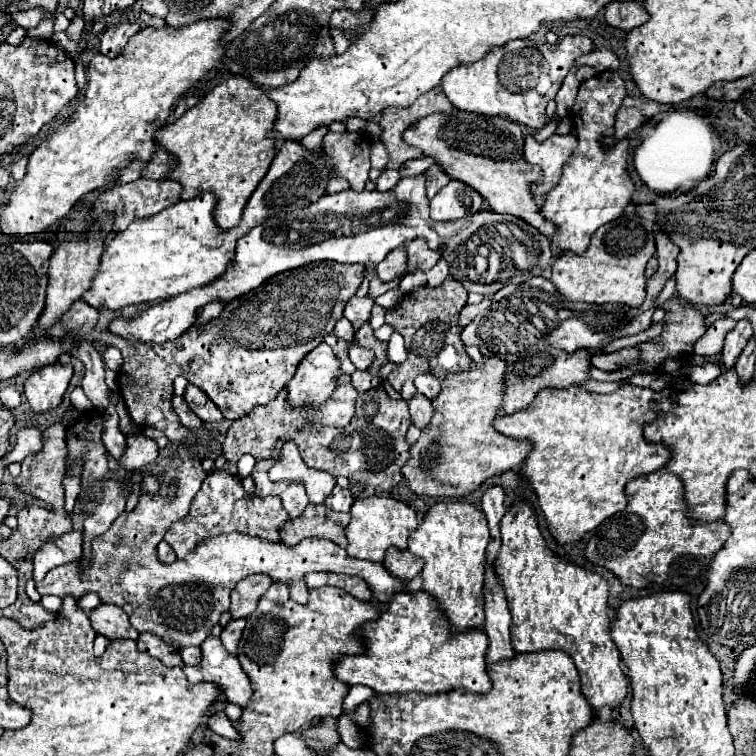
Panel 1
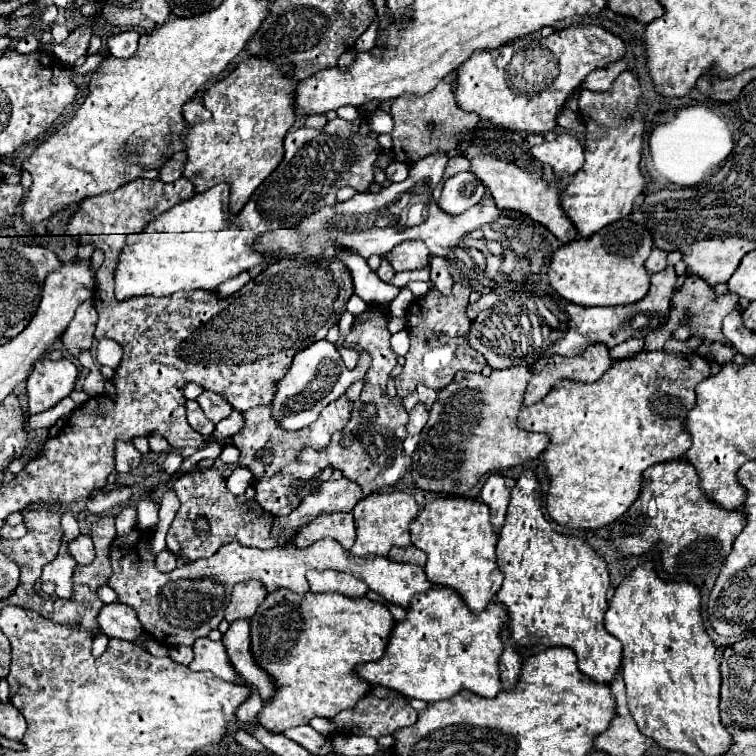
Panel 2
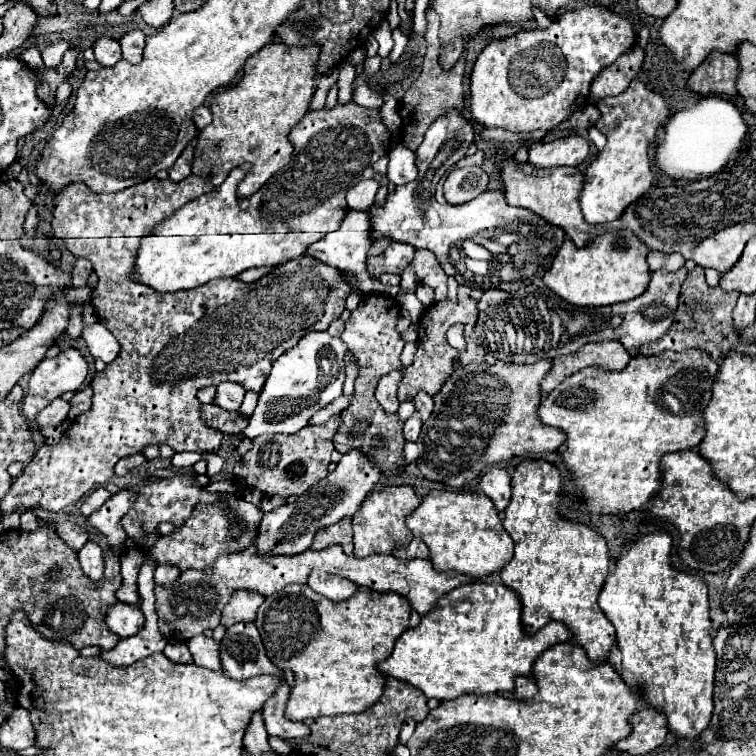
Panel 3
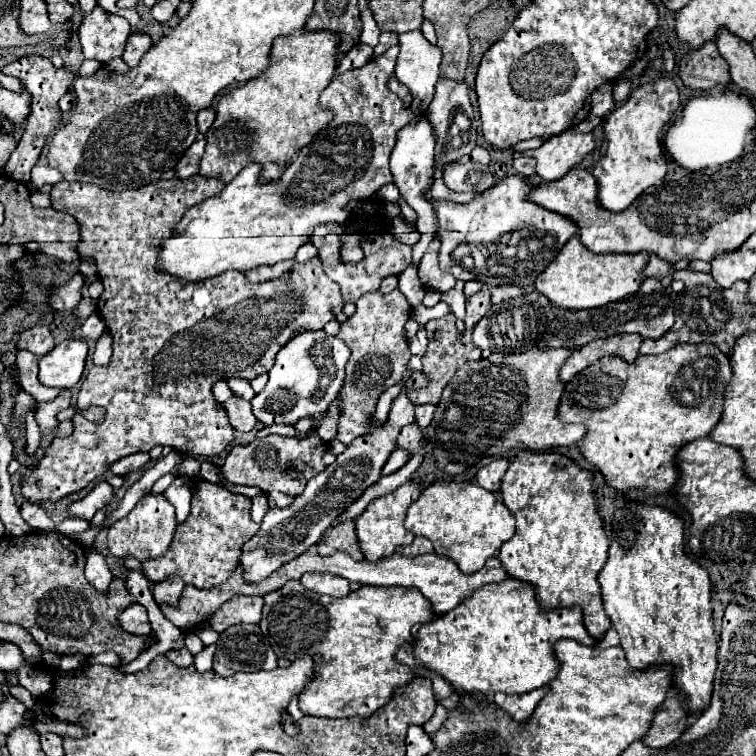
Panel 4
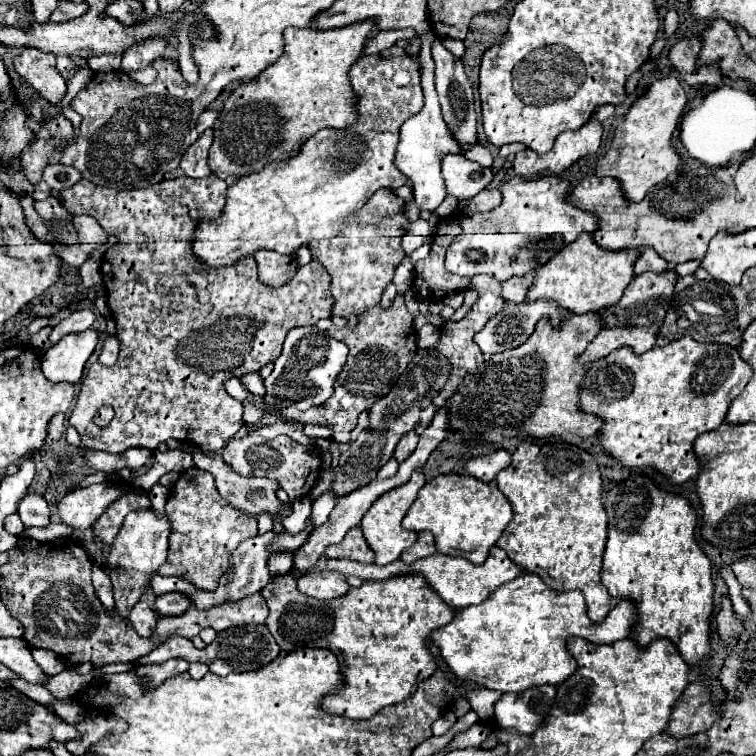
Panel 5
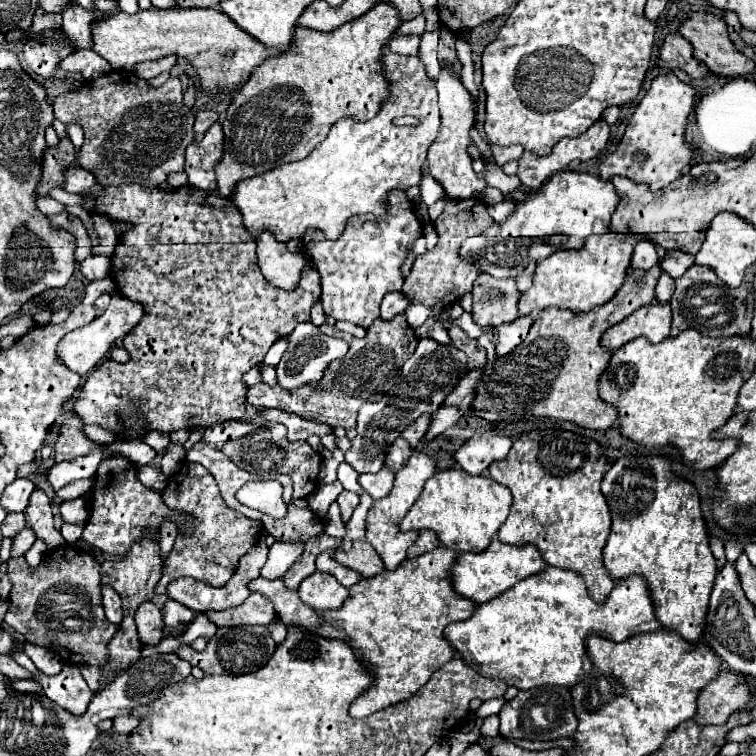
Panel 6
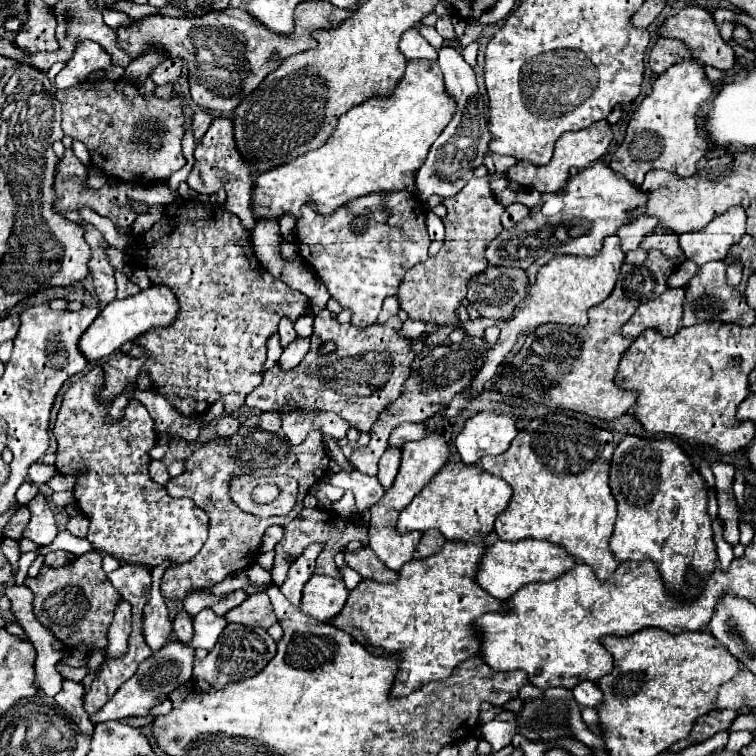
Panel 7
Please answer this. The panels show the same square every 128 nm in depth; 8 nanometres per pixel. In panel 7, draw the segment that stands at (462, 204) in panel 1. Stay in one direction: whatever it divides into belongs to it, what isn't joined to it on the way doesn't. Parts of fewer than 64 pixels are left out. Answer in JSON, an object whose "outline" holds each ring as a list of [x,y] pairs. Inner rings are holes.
{"outline":[[[454,46],[440,48],[438,64],[442,68],[448,94],[456,98],[460,108],[456,112],[456,118],[452,118],[452,122],[444,128],[438,140],[430,146],[426,162],[414,174],[414,184],[422,200],[428,200],[432,194],[438,194],[440,198],[456,196],[464,188],[464,184],[472,178],[472,172],[484,164],[484,156],[492,140],[492,134],[488,130],[488,120],[484,116],[486,114],[484,100],[478,98],[478,86],[472,66],[462,58],[460,50],[456,50]]]}

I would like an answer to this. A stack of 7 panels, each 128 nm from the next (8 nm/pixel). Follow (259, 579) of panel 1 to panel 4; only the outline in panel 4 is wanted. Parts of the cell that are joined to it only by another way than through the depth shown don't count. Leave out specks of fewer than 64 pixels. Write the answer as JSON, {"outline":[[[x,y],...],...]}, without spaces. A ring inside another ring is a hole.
{"outline":[[[234,596],[220,610],[216,610],[214,616],[208,616],[206,624],[212,626],[216,632],[224,632],[228,626],[234,624],[260,622],[262,606],[262,596]]]}

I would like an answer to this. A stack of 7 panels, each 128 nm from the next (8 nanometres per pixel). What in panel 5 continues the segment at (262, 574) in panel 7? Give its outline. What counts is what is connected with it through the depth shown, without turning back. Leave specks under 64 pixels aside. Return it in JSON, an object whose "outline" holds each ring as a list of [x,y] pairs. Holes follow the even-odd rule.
{"outline":[[[306,496],[306,498],[300,498],[300,500],[294,500],[294,504],[292,504],[292,516],[288,518],[288,520],[284,520],[282,522],[282,526],[284,526],[284,530],[288,532],[288,534],[292,534],[292,536],[296,536],[296,534],[300,534],[306,526],[308,526],[308,522],[310,522],[310,514],[312,514],[312,500]],[[278,550],[278,552],[272,552],[270,558],[268,558],[270,576],[288,574],[288,570],[292,568],[292,556],[294,556],[292,550]]]}

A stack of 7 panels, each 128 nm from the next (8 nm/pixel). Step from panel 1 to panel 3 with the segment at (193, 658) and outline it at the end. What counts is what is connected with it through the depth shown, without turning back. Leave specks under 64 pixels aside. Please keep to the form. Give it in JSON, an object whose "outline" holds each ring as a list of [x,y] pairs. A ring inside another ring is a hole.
{"outline":[[[168,642],[163,653],[166,657],[176,663],[193,663],[192,654],[185,642]]]}

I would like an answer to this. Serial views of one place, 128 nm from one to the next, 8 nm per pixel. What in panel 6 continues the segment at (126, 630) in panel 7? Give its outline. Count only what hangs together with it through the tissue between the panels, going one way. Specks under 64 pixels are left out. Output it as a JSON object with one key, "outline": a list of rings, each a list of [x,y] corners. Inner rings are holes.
{"outline":[[[102,586],[102,602],[104,602],[108,622],[112,622],[114,626],[120,626],[120,622],[122,622],[122,598],[110,586]]]}

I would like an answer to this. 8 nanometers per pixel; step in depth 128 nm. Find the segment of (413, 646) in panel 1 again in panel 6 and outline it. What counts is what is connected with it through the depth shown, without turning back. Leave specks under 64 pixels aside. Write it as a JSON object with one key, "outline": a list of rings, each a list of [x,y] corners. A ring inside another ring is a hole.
{"outline":[[[550,566],[518,582],[498,598],[480,604],[478,612],[468,620],[450,624],[444,636],[482,676],[504,680],[518,690],[532,690],[546,684],[572,688],[594,668],[586,650],[588,634],[626,640],[664,628],[654,614],[648,590],[646,578],[632,574],[618,580],[604,602],[596,602],[588,594],[580,572]]]}

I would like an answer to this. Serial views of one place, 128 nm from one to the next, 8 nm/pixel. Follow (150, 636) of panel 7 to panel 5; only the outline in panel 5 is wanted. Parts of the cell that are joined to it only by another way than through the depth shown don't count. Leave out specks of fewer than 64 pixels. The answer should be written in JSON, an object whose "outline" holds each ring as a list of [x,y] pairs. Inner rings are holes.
{"outline":[[[158,482],[150,488],[148,496],[150,496],[150,502],[152,502],[152,510],[156,510],[158,516],[164,516],[164,504],[166,504],[166,498],[168,498],[168,488]],[[138,602],[132,608],[132,626],[140,636],[150,638],[154,634],[156,620],[158,620],[158,614],[146,602]]]}

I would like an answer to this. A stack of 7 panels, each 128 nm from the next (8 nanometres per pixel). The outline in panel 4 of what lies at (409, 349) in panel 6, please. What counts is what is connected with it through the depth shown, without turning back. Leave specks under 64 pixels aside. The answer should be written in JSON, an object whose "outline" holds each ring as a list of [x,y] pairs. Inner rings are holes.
{"outline":[[[396,288],[388,296],[380,296],[380,292],[372,292],[362,296],[356,302],[356,312],[348,318],[338,332],[338,338],[350,348],[352,356],[346,366],[346,378],[338,392],[340,400],[340,420],[338,420],[338,440],[350,444],[356,436],[364,432],[372,432],[368,418],[374,414],[376,402],[384,390],[398,384],[410,360],[408,338],[406,338],[406,322],[410,320],[410,304],[406,296]]]}

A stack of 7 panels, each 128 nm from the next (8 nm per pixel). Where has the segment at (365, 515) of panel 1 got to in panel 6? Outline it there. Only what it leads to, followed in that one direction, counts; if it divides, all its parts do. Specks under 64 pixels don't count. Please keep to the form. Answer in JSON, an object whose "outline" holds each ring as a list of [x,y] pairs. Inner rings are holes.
{"outline":[[[414,448],[408,462],[406,462],[406,466],[396,472],[394,488],[390,490],[390,494],[380,498],[380,500],[374,500],[374,504],[368,512],[368,518],[366,518],[366,540],[380,554],[380,558],[386,564],[386,570],[396,570],[400,566],[400,562],[406,558],[408,546],[418,538],[418,531],[400,532],[398,524],[404,518],[404,514],[410,510],[412,502],[416,502],[418,496],[422,494],[426,480],[432,478],[436,472],[438,472],[436,460],[432,456],[428,456],[422,448]]]}

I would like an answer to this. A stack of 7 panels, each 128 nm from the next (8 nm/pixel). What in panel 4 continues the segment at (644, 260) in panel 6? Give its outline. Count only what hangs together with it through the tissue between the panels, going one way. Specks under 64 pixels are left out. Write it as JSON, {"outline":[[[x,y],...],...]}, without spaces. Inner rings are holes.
{"outline":[[[650,256],[646,268],[644,268],[644,276],[646,278],[656,278],[656,280],[662,280],[670,270],[670,264],[664,264],[662,260],[658,260],[658,256]]]}

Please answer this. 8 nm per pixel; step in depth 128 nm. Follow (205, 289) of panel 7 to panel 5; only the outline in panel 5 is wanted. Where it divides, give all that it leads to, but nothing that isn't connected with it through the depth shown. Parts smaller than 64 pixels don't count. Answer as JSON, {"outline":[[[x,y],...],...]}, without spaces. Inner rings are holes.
{"outline":[[[182,176],[162,180],[152,188],[134,190],[114,190],[80,180],[72,188],[60,192],[64,208],[72,216],[94,216],[108,236],[118,238],[119,244],[156,244],[156,272],[136,272],[136,268],[128,268],[128,272],[116,272],[116,268],[112,268],[112,272],[102,272],[104,288],[108,292],[108,308],[112,310],[118,328],[120,356],[112,368],[92,364],[82,380],[76,408],[70,414],[70,424],[80,432],[84,448],[122,452],[138,446],[154,450],[160,442],[178,438],[180,442],[194,442],[208,454],[220,452],[244,424],[244,406],[224,390],[224,382],[232,376],[258,372],[264,364],[276,360],[290,328],[314,326],[320,318],[330,316],[330,276],[318,262],[300,266],[296,276],[282,288],[268,288],[258,280],[254,256],[244,256],[222,268],[210,268],[200,262],[192,250],[196,224],[202,218],[208,218],[210,212],[222,212],[226,206],[226,188],[224,180],[216,176],[204,180]],[[198,288],[206,288],[208,302],[200,300]],[[100,406],[110,406],[114,410],[114,418],[106,428],[94,424],[94,414]],[[86,438],[100,444],[86,444]]]}

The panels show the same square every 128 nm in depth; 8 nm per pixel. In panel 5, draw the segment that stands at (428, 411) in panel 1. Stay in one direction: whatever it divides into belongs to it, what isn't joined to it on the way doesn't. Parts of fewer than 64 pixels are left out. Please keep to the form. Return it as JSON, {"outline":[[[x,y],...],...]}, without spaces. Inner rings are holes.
{"outline":[[[412,430],[412,432],[406,432],[406,434],[400,438],[400,442],[398,442],[396,450],[394,450],[394,458],[396,458],[396,462],[398,462],[398,464],[404,462],[404,460],[414,452],[416,444],[418,444],[418,434],[416,434],[414,430]]]}

